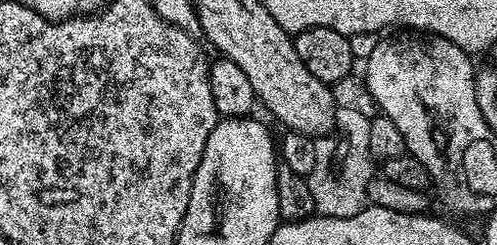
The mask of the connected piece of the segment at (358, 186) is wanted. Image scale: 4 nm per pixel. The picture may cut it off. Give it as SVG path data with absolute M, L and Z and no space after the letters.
M337 108L335 110L335 126L346 136L347 143L339 175L334 180L326 174L330 169L330 151L324 145L318 145L316 147L316 163L314 163L313 171L307 177L306 184L316 203L336 201L333 210L338 215L355 216L368 205L367 187L376 177L376 160L369 144L369 136L372 134L371 119L353 110Z

